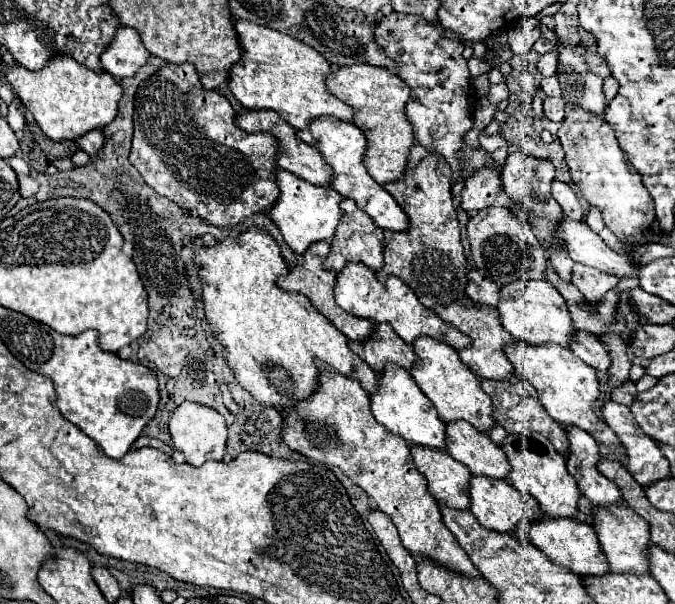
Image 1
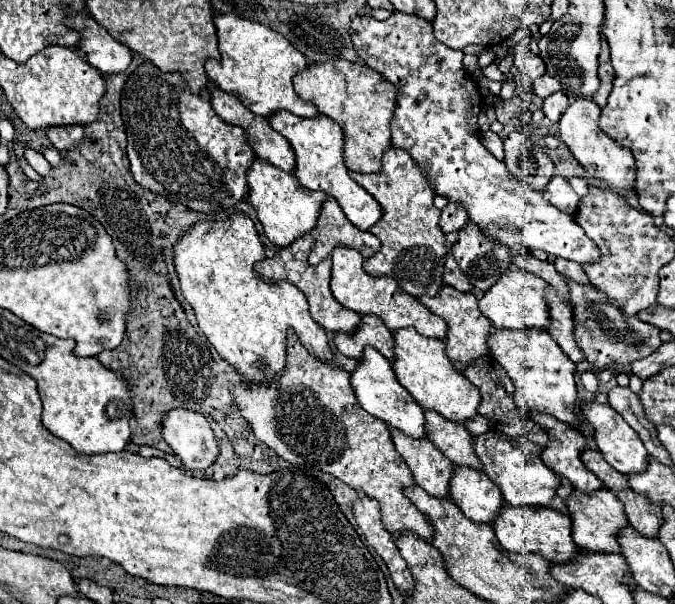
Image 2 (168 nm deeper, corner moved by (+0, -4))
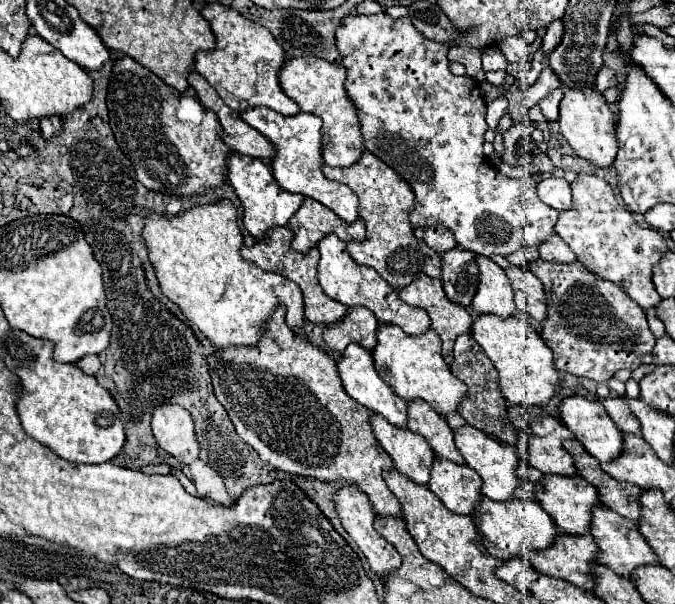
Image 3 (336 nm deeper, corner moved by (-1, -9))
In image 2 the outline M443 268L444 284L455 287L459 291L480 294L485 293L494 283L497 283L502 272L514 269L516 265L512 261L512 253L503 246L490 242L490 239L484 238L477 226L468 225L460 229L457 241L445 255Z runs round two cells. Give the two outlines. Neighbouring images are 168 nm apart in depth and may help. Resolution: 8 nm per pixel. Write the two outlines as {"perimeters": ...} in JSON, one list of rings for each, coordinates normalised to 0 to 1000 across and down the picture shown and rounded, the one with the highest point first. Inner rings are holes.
{"perimeters":[[[[693,373],[681,379],[665,417],[707,487],[719,485],[736,469],[744,450],[764,444],[759,419],[717,394],[707,374]]],[[[668,417],[659,422],[656,444],[655,465],[658,465],[658,470],[674,475],[674,478],[680,482],[704,483],[701,472],[698,472],[695,462],[689,459],[689,454],[684,454],[677,430],[674,430]]]]}

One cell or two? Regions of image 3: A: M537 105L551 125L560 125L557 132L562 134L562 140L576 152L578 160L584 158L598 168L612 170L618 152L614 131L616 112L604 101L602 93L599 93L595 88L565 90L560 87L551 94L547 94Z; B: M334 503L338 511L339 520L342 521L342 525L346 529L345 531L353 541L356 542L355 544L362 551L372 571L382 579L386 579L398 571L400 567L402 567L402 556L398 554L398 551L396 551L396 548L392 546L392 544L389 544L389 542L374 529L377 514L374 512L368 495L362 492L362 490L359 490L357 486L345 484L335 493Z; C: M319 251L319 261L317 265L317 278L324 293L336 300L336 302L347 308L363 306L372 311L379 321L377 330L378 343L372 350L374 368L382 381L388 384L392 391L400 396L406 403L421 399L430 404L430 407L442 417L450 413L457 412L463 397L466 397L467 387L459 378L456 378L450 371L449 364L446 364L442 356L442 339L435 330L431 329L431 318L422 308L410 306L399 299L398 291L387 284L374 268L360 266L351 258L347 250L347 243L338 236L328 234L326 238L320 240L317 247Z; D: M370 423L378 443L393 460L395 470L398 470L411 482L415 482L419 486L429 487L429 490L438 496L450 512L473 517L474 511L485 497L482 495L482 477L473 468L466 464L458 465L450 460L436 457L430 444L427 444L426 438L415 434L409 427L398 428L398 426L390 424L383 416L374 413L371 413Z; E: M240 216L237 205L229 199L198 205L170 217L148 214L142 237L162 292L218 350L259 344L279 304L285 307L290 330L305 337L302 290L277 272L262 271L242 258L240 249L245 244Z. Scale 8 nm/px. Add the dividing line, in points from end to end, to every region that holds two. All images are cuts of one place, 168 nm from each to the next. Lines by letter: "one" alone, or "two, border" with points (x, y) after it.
A: two, border (565, 90), (559, 102), (556, 123)
B: one
C: two, border (379, 325), (382, 323), (398, 325), (408, 334), (420, 334), (430, 329)
D: two, border (436, 457), (430, 465), (429, 486)
E: one

